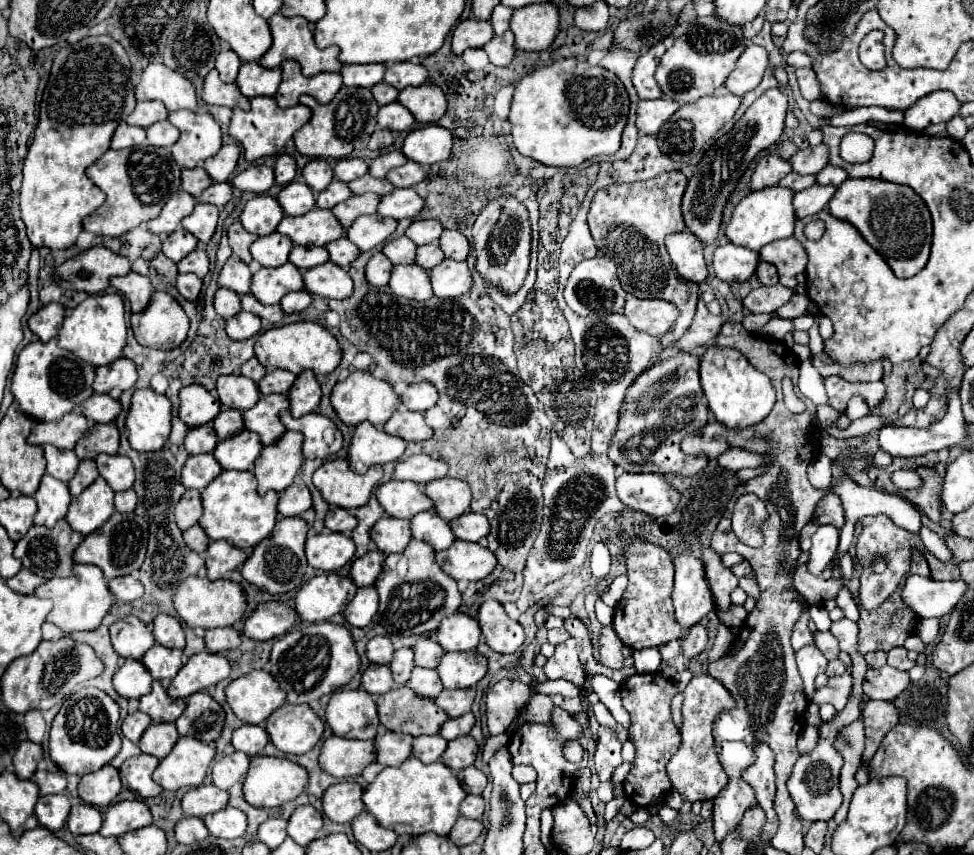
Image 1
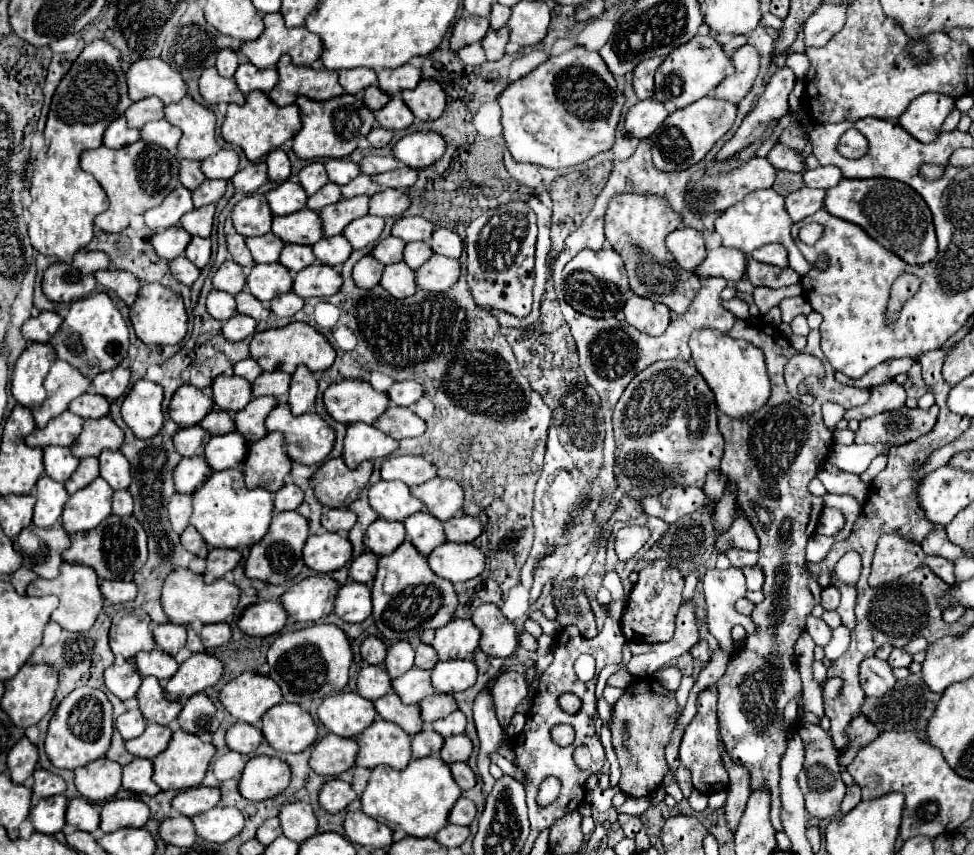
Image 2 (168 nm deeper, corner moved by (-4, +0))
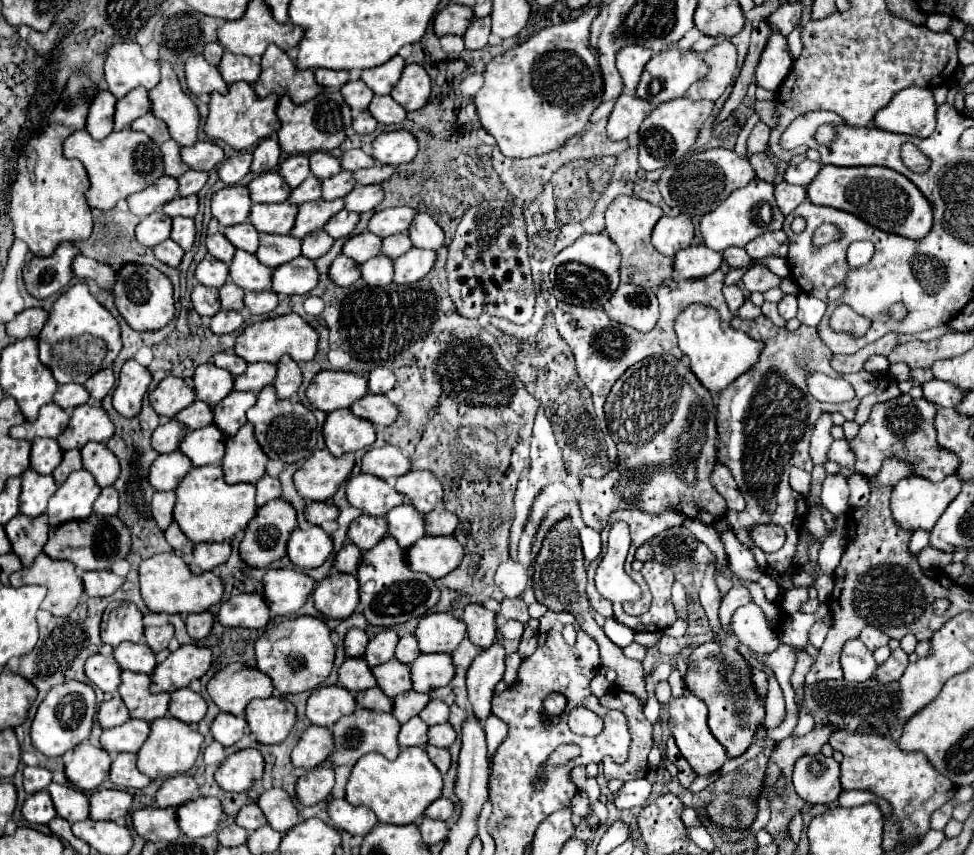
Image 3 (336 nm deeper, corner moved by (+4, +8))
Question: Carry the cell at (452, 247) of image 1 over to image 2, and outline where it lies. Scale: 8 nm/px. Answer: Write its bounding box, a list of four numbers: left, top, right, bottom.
[429,228,463,260]

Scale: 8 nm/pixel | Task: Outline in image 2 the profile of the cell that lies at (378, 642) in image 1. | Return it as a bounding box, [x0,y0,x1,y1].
[361,638,385,664]

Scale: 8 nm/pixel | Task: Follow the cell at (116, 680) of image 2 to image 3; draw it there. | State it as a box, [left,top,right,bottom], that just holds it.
[85,654,121,694]

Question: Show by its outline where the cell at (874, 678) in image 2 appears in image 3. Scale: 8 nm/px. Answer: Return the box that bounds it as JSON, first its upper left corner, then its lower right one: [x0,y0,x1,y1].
[841,638,877,682]

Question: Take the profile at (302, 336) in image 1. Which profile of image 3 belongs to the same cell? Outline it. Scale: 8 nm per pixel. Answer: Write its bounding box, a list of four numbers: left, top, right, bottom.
[235,314,319,364]

